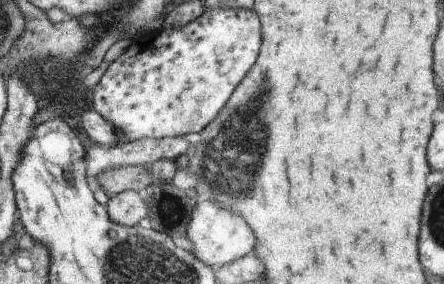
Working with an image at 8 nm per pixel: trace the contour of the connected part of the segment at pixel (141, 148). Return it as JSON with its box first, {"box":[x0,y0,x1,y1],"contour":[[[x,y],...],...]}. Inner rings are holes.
{"box":[84,136,191,179],"contour":[[[163,136],[158,139],[123,139],[113,147],[95,144],[84,155],[86,179],[112,168],[152,163],[159,159],[172,158],[179,161],[182,153],[191,144],[185,143],[181,136]]]}

